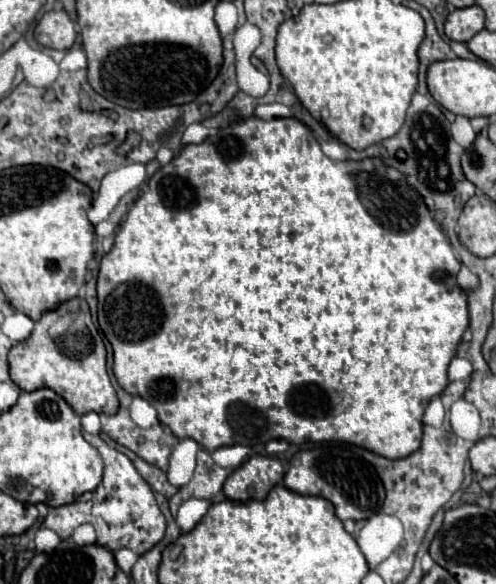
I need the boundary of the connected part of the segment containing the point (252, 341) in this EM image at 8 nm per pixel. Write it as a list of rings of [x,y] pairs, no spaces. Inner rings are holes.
[[[249,117],[243,121],[235,121],[227,127],[217,129],[211,137],[207,137],[203,143],[199,145],[187,145],[179,155],[173,157],[171,163],[167,163],[165,167],[161,167],[147,183],[147,191],[143,191],[139,195],[139,199],[135,201],[135,205],[129,209],[125,221],[119,225],[117,233],[115,233],[115,245],[113,249],[101,259],[99,265],[99,279],[97,279],[97,295],[99,295],[99,327],[103,329],[105,337],[109,339],[111,347],[113,347],[113,373],[117,377],[117,383],[129,393],[129,395],[139,395],[143,399],[147,399],[147,403],[151,403],[157,409],[159,421],[163,425],[167,425],[171,429],[173,435],[177,435],[179,439],[189,437],[195,439],[205,451],[213,453],[219,447],[227,447],[227,445],[257,445],[257,443],[267,443],[271,439],[285,439],[287,443],[295,443],[301,445],[305,441],[341,441],[341,443],[351,443],[351,445],[359,445],[363,449],[369,449],[381,457],[387,459],[403,459],[407,455],[411,455],[413,451],[419,449],[421,443],[421,417],[423,411],[427,407],[427,403],[431,401],[433,395],[443,393],[443,389],[447,387],[447,365],[453,359],[457,345],[461,343],[461,335],[465,333],[465,329],[469,327],[469,307],[467,307],[467,295],[465,291],[459,287],[457,283],[457,273],[459,273],[461,263],[457,261],[457,257],[453,255],[453,249],[449,245],[449,239],[443,235],[443,231],[437,227],[435,219],[431,217],[423,197],[419,195],[419,191],[415,191],[405,177],[395,169],[385,165],[381,159],[361,159],[361,161],[333,161],[329,159],[315,135],[297,119],[289,117],[289,119],[269,119],[263,121],[259,117]]]

